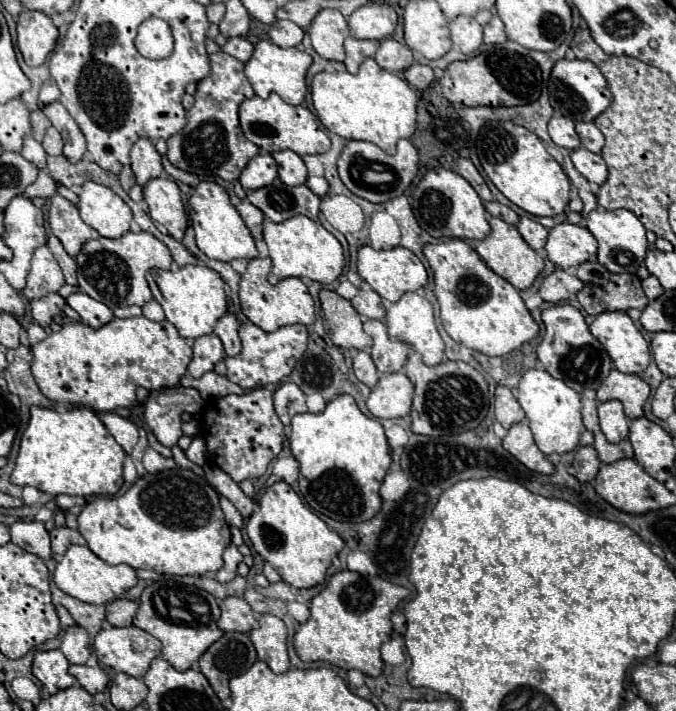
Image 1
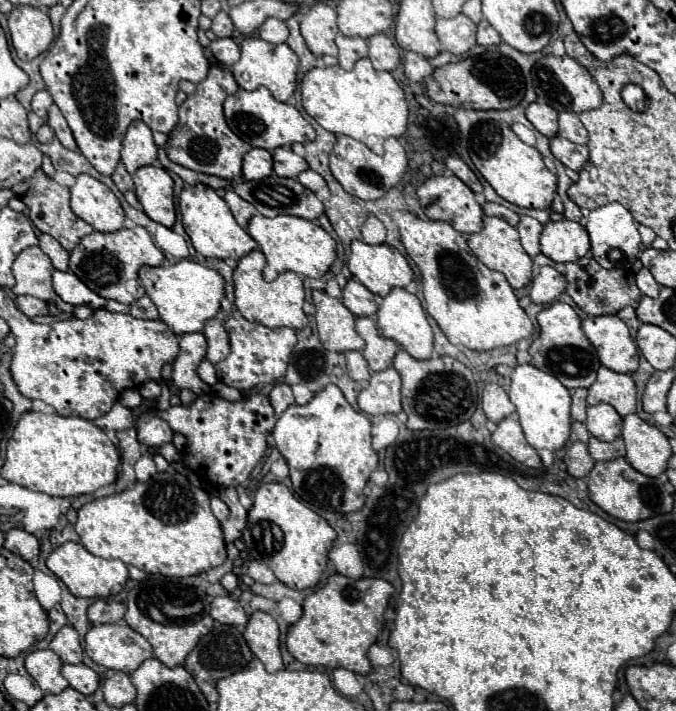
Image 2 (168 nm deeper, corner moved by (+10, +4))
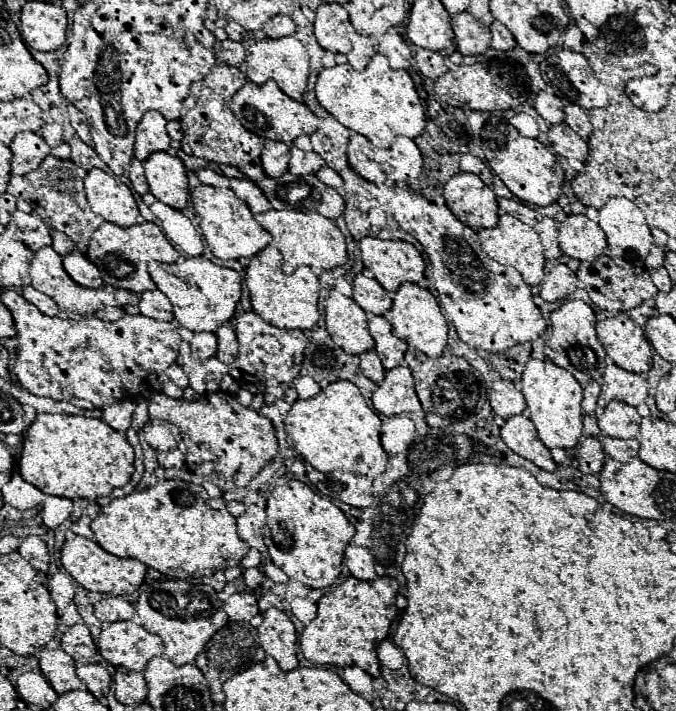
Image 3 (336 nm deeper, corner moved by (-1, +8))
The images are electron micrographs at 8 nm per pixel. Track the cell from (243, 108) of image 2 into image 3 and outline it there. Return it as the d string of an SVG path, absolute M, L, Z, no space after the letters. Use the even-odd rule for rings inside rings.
M247 81L243 85L241 91L235 93L233 101L231 101L231 109L235 113L235 117L239 119L239 123L243 127L247 127L247 131L265 137L265 139L273 139L273 141L285 141L285 143L293 143L299 135L311 135L315 131L315 127L319 127L319 119L317 115L301 101L291 99L289 95L285 95L275 81L267 81L263 85L255 85L251 81Z

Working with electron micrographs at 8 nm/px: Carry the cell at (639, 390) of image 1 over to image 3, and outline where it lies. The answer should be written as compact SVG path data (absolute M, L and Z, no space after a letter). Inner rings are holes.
M613 363L605 367L605 373L599 383L601 392L597 403L601 408L605 408L613 399L637 407L649 395L649 383L647 383L645 375L631 373Z

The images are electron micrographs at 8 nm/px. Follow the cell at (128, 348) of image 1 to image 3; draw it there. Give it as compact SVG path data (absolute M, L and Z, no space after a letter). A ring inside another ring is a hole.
M5 289L1 301L13 315L19 339L15 375L19 383L43 397L65 399L79 409L105 409L121 399L135 399L147 379L163 373L177 361L179 327L145 315L123 315L117 321L61 319L37 311L15 289Z

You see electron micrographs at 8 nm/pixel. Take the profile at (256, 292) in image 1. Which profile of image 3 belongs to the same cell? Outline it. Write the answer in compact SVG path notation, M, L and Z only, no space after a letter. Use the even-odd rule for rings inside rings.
M265 247L261 253L257 253L255 257L239 257L248 258L249 264L245 271L244 283L247 291L249 291L249 299L251 307L271 325L275 327L283 327L283 329L311 329L317 325L319 321L319 309L317 309L317 293L319 293L319 285L317 285L317 279L311 271L311 267L297 267L293 273L283 273L281 267L279 267L279 251L275 247Z

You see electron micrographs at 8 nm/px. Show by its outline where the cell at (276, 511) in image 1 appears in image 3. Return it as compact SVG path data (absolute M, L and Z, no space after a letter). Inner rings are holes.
M301 481L277 485L267 499L267 525L263 527L263 543L273 565L281 567L287 577L297 579L311 589L333 585L338 580L343 551L351 543L355 527L334 499Z

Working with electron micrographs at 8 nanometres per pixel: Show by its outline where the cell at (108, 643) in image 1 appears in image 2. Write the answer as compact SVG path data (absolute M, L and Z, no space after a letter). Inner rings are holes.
M118 623L92 625L92 629L84 637L84 651L94 663L98 663L102 667L108 667L108 669L124 671L124 673L136 671L142 661L152 657L152 645L140 633L130 629L128 625L118 625Z

